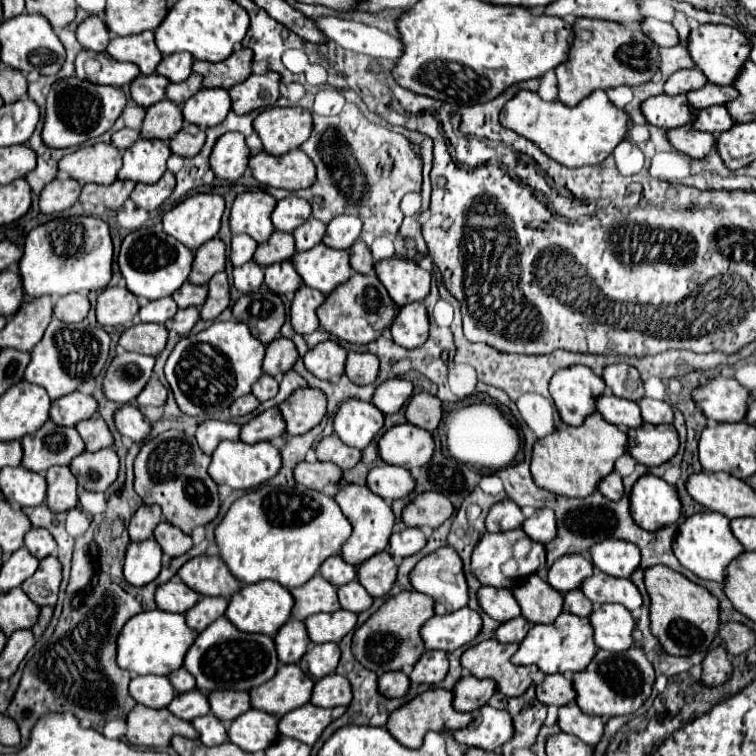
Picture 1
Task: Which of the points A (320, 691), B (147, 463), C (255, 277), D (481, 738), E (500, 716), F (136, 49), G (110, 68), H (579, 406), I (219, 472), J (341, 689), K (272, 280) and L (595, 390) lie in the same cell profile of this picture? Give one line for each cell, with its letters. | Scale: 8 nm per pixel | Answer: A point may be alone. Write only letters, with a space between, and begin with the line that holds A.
A J
B
C
D E
F
G
H L
I
K

